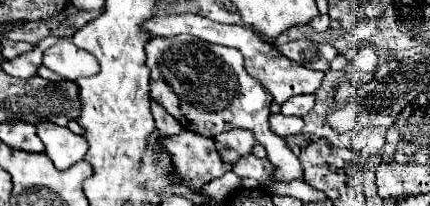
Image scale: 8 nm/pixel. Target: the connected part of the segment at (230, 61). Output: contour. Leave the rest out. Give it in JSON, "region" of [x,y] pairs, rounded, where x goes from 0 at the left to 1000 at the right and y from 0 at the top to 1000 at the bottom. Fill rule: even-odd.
{"region":[[[444,170],[356,180],[342,209],[342,325],[351,335],[351,481],[402,558],[426,626],[491,665],[537,636],[579,626],[593,675],[621,723],[621,772],[640,801],[644,879],[705,869],[695,772],[677,743],[663,675],[626,626],[630,461],[616,422],[574,364],[565,267],[551,238],[477,209]]]}

